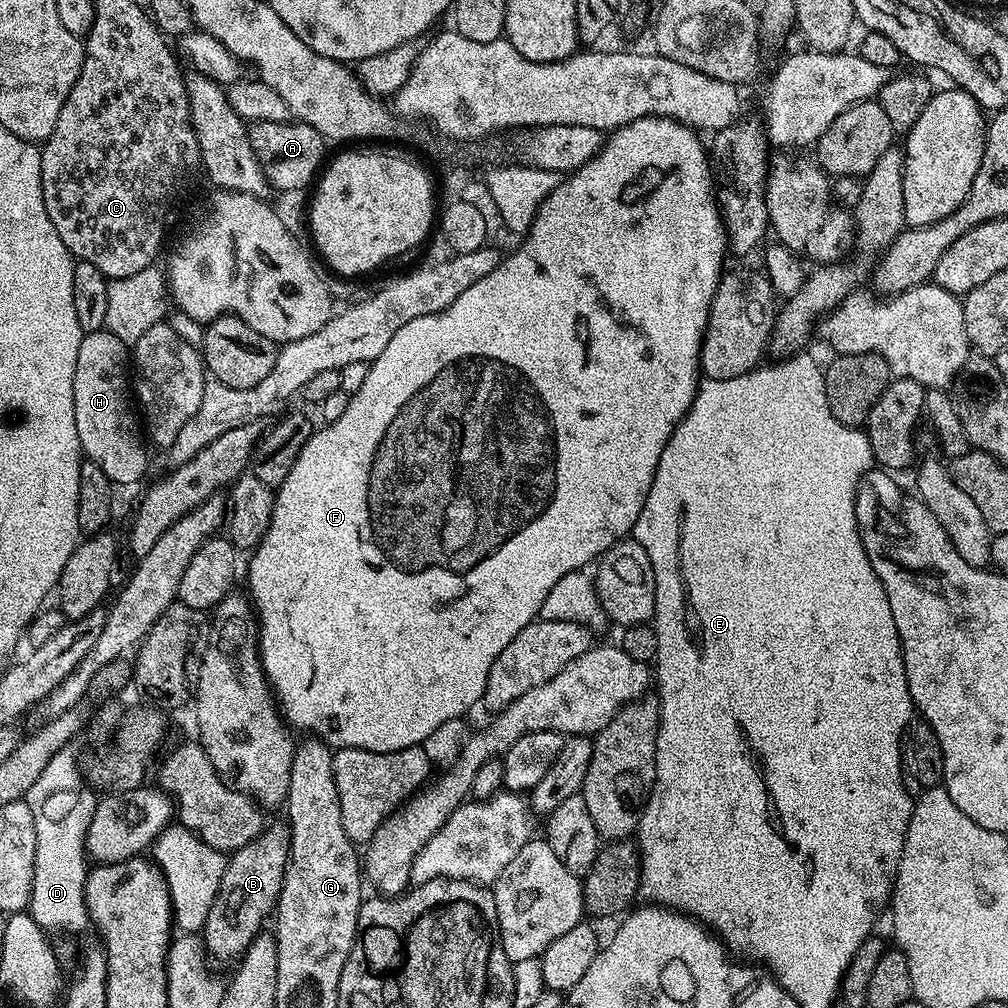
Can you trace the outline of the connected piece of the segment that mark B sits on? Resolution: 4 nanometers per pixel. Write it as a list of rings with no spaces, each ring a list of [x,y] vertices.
[[[269,823],[255,839],[227,857],[222,882],[218,886],[214,906],[210,906],[202,933],[209,957],[235,961],[244,955],[252,939],[265,927],[264,919],[267,916],[269,919],[276,911],[291,845],[292,833],[287,823]]]

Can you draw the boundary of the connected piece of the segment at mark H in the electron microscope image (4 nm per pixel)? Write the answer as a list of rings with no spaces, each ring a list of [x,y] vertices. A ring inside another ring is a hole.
[[[107,330],[85,332],[78,346],[78,366],[74,370],[74,422],[78,426],[81,453],[102,466],[106,478],[110,478],[116,486],[136,484],[148,472],[149,445],[142,435],[142,424],[137,413],[134,408],[132,413],[132,408],[128,405],[128,396],[130,400],[129,345]]]

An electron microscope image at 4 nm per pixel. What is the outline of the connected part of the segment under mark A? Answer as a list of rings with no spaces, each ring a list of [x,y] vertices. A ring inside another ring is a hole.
[[[258,122],[248,129],[250,146],[269,185],[280,192],[296,192],[317,179],[324,160],[326,141],[314,126],[299,122]],[[321,163],[321,164],[320,164]],[[317,171],[317,172],[316,172]]]

